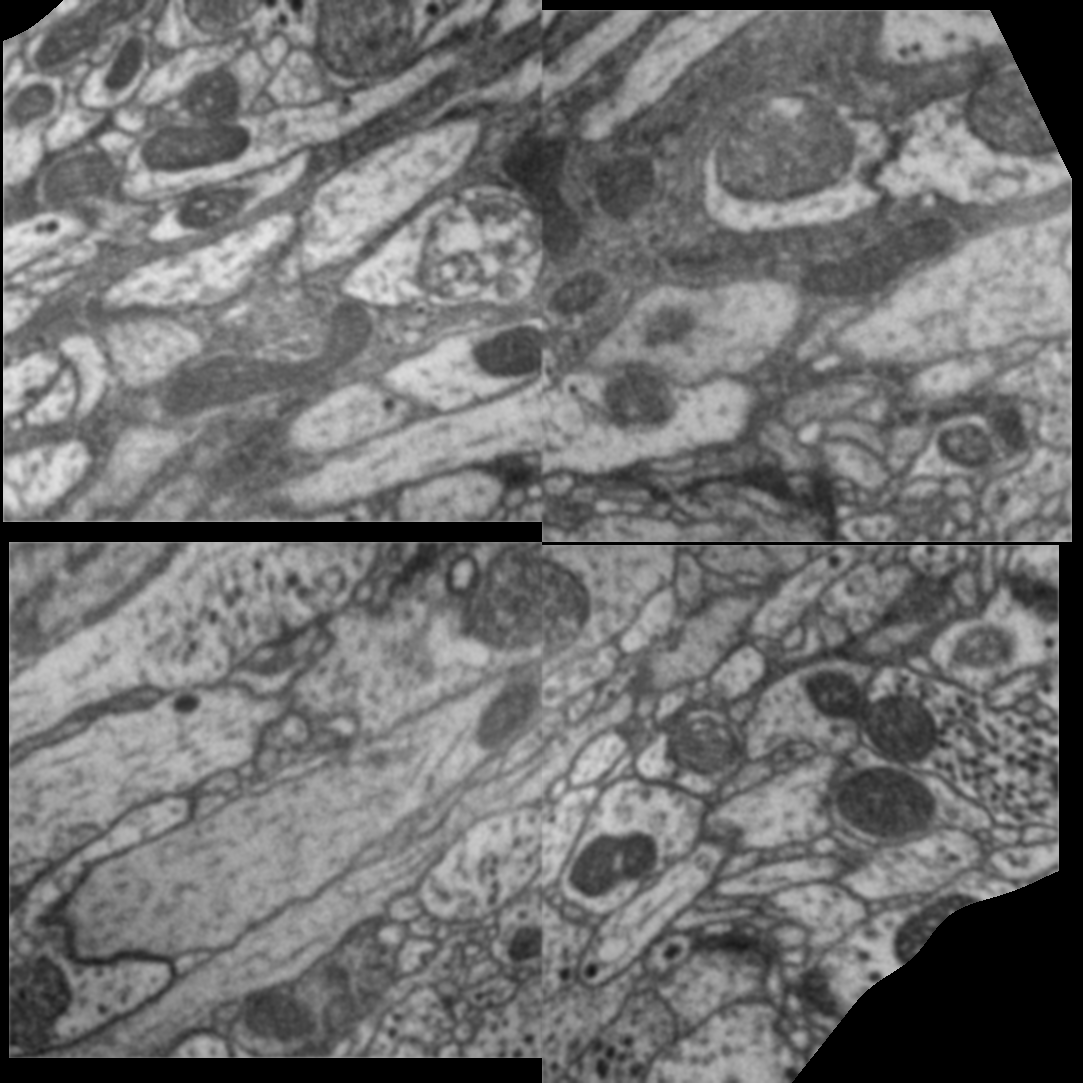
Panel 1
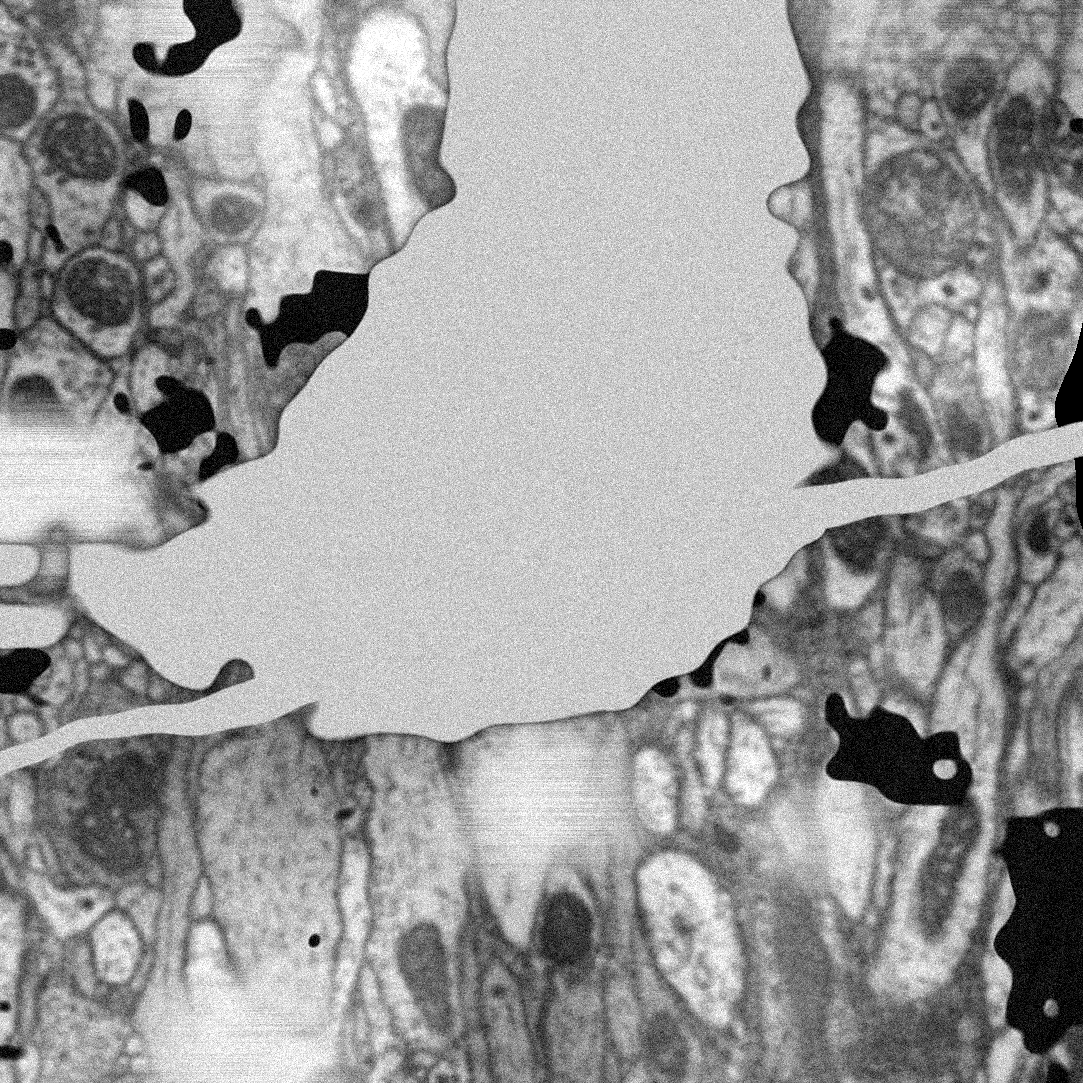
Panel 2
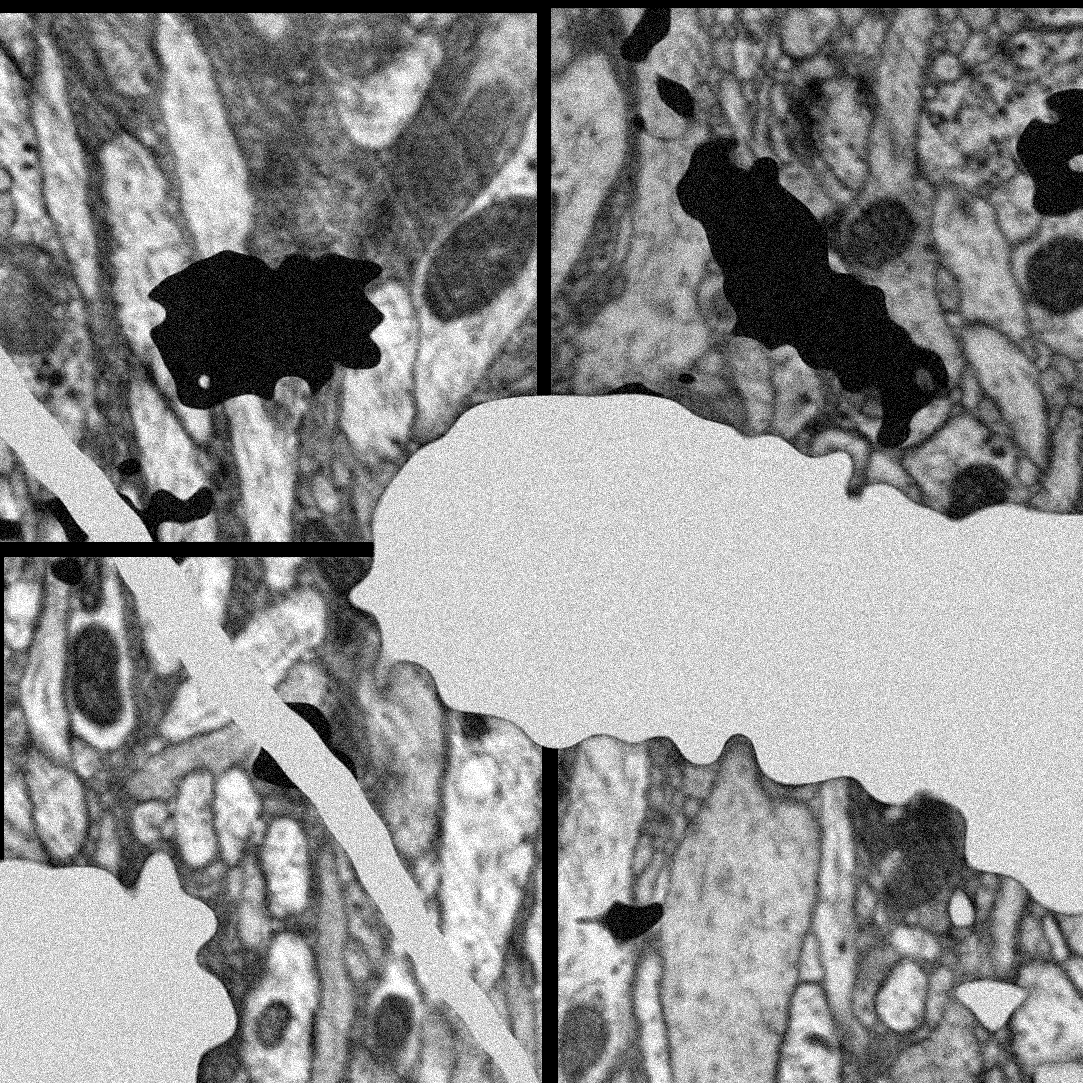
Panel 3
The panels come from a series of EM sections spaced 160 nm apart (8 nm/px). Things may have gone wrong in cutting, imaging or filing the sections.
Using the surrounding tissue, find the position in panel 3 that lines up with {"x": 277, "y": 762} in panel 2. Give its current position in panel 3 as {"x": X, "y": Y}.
{"x": 733, "y": 804}

